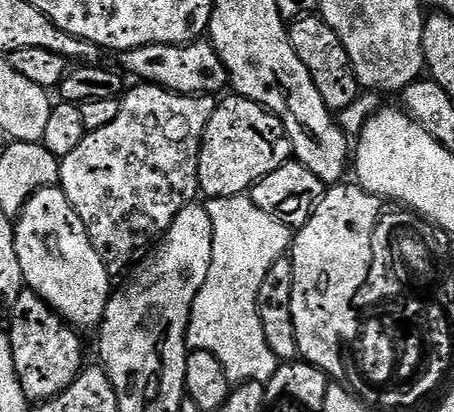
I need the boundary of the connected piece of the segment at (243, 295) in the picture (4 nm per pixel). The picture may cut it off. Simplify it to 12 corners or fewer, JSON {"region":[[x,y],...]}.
{"region":[[247,195],[213,197],[209,275],[188,350],[233,383],[270,382],[255,300],[292,226]]}

